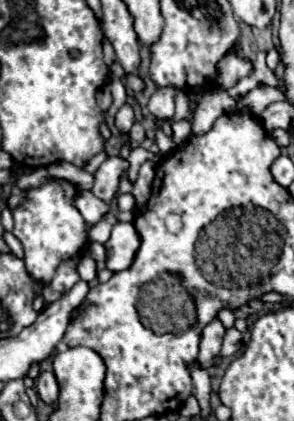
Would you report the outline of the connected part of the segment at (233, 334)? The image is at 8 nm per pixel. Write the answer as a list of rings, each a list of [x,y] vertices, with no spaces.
[[[234,327],[228,329],[226,335],[224,335],[224,343],[222,343],[222,351],[220,351],[220,355],[222,355],[222,357],[236,355],[236,353],[240,351],[240,347],[242,347],[242,333],[236,331]]]

